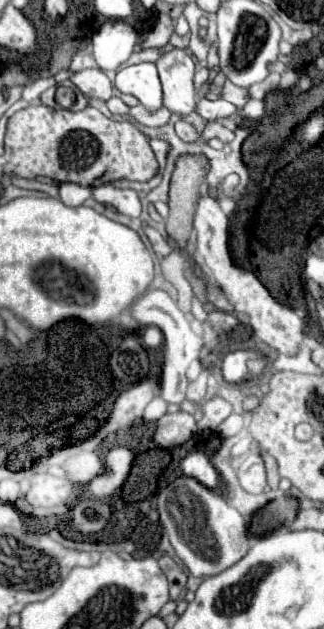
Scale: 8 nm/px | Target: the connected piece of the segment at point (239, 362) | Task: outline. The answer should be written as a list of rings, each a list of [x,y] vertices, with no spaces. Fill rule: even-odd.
[[[233,351],[233,353],[227,353],[223,357],[223,379],[229,381],[229,383],[241,383],[241,381],[247,381],[251,379],[251,373],[249,373],[249,367],[247,367],[247,361],[251,359],[263,359],[261,353],[257,351]]]

